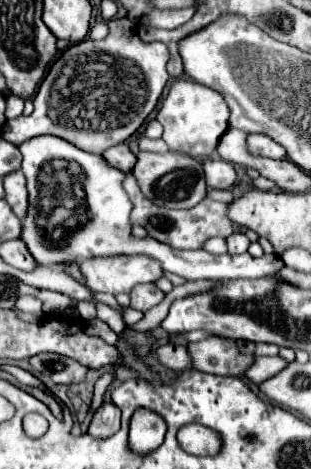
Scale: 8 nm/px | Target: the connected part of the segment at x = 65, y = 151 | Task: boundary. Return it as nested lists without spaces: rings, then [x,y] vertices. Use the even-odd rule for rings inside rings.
[[[53,135],[33,137],[27,143],[19,145],[19,151],[23,155],[21,171],[27,177],[27,191],[29,191],[29,207],[23,219],[21,239],[25,241],[37,265],[41,267],[67,265],[93,257],[147,255],[157,259],[163,271],[181,275],[187,281],[257,279],[257,277],[273,275],[281,267],[285,267],[279,255],[263,255],[257,259],[251,257],[249,253],[213,255],[207,253],[205,249],[179,251],[151,237],[143,237],[143,239],[133,237],[131,233],[133,203],[123,187],[125,173],[111,167],[101,155],[81,151],[69,141]],[[55,185],[61,185],[63,189],[55,189]]]

